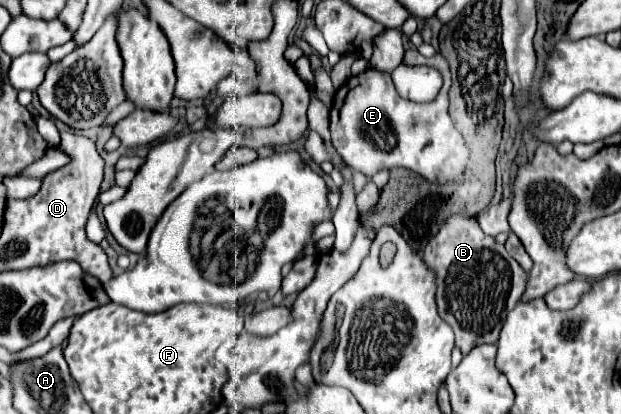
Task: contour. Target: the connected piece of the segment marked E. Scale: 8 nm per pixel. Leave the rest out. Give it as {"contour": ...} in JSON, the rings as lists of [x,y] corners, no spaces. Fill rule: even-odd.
{"contour":[[[417,48],[405,52],[407,64],[427,64],[441,72],[443,86],[433,102],[415,104],[407,98],[399,98],[391,80],[391,74],[379,72],[375,68],[365,70],[337,90],[331,106],[331,140],[339,156],[353,170],[373,176],[379,170],[389,170],[395,166],[413,170],[421,174],[431,184],[451,184],[463,182],[467,174],[469,146],[461,132],[453,126],[447,114],[447,92],[451,86],[451,72],[441,54],[425,58]],[[371,90],[371,92],[369,92]]]}

